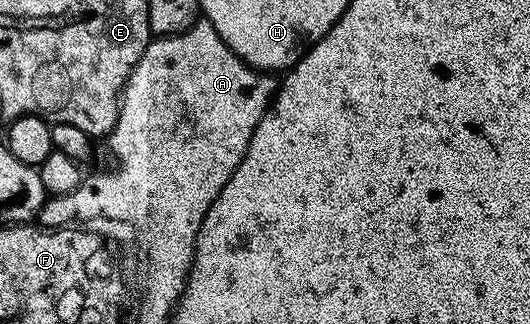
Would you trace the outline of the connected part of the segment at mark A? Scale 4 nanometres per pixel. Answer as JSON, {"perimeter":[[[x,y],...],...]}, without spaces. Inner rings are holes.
{"perimeter":[[[199,21],[193,23],[187,31],[181,31],[179,35],[163,35],[161,37],[151,38],[150,43],[144,49],[140,61],[130,71],[130,76],[126,82],[126,87],[122,90],[122,102],[118,105],[118,120],[116,125],[110,131],[108,142],[110,142],[110,151],[114,154],[114,159],[118,162],[118,167],[111,171],[98,171],[95,175],[87,174],[82,183],[72,193],[67,195],[55,195],[47,198],[42,208],[38,211],[37,222],[46,229],[57,229],[59,227],[69,227],[78,225],[81,219],[111,219],[114,223],[123,223],[126,227],[131,227],[132,237],[136,241],[142,242],[142,247],[150,254],[150,263],[186,263],[192,266],[194,263],[194,246],[196,237],[200,233],[200,225],[212,209],[212,201],[220,197],[220,189],[228,185],[228,177],[240,165],[248,145],[252,141],[252,133],[256,133],[256,125],[264,117],[264,113],[270,108],[270,101],[276,94],[276,79],[270,73],[263,73],[254,70],[248,66],[236,53],[228,49],[228,45],[216,33],[216,29],[211,23]]]}

